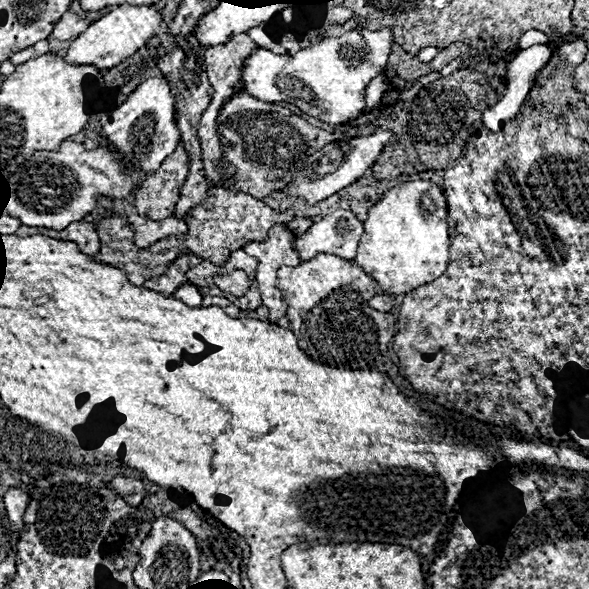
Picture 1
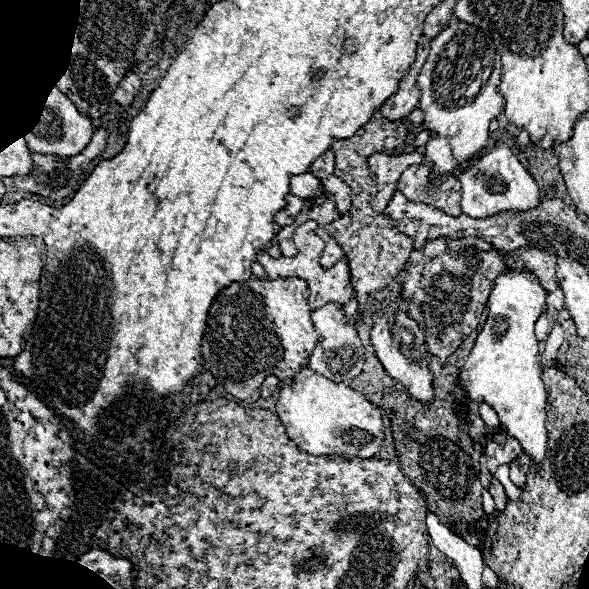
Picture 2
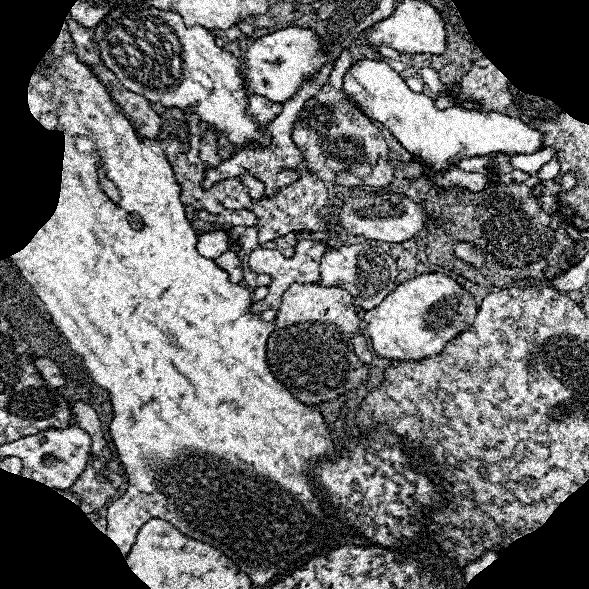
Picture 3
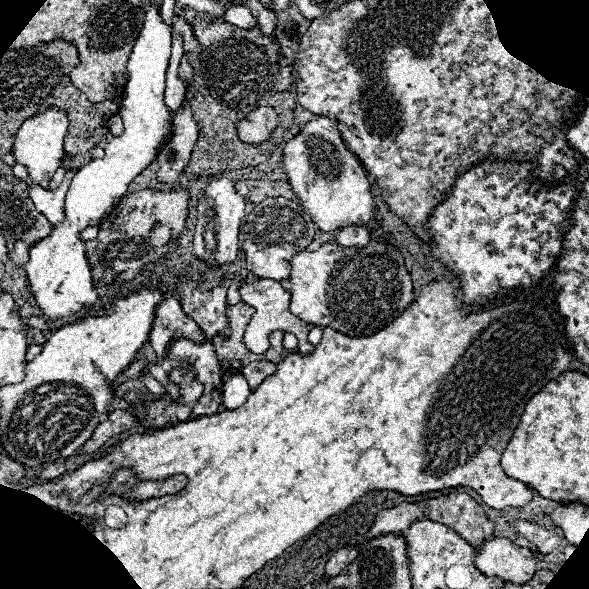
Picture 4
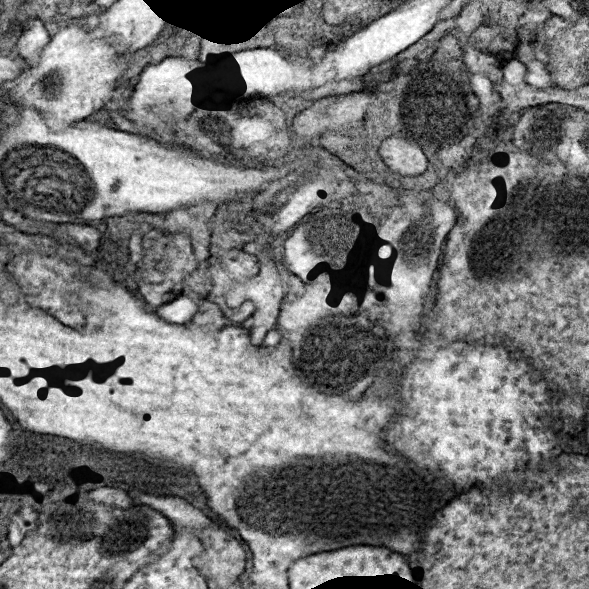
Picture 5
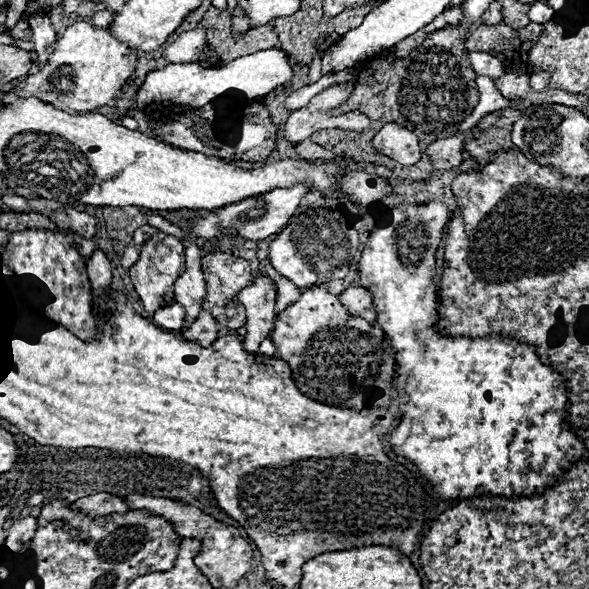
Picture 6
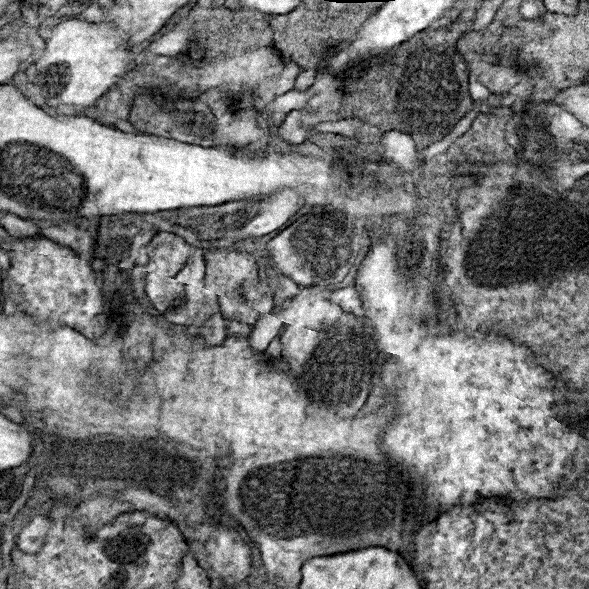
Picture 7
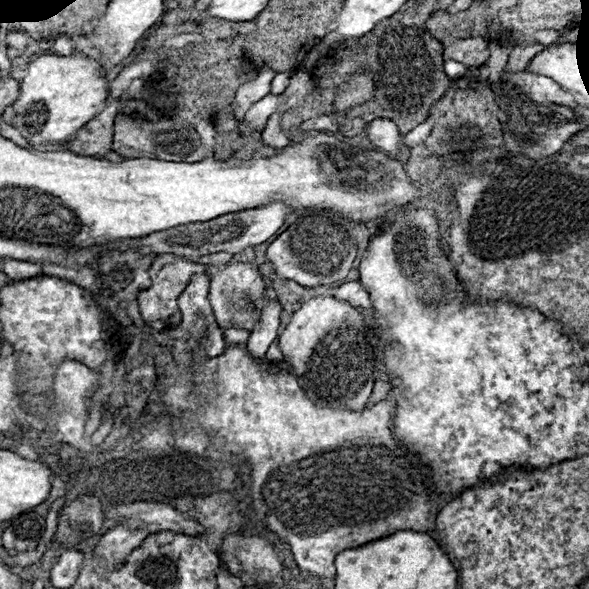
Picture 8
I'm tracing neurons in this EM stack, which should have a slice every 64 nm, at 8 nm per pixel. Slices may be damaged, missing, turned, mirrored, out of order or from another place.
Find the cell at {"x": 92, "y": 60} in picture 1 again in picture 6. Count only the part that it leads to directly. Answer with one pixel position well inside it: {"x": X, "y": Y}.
{"x": 153, "y": 15}

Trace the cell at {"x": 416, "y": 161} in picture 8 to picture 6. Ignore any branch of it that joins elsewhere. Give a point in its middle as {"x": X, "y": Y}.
{"x": 448, "y": 153}

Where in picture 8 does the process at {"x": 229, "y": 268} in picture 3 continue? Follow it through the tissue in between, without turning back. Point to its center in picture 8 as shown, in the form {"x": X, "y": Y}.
{"x": 215, "y": 345}

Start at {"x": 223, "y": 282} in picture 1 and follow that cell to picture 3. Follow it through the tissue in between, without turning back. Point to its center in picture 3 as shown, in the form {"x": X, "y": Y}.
{"x": 303, "y": 267}

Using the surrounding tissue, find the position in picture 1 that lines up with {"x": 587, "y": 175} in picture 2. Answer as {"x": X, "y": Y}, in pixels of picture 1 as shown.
{"x": 126, "y": 33}

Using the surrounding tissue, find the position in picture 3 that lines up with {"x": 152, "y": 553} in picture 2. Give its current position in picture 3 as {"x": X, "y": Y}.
{"x": 488, "y": 522}

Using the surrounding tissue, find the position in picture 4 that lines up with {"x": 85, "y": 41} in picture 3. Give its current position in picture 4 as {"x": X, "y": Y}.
{"x": 41, "y": 475}

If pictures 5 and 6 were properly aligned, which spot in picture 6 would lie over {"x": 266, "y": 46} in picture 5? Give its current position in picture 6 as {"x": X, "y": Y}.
{"x": 266, "y": 48}

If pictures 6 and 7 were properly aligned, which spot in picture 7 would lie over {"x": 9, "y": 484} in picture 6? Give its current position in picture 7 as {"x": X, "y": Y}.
{"x": 17, "y": 479}

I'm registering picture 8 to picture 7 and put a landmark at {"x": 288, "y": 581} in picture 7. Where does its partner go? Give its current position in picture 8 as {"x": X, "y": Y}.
{"x": 322, "y": 578}

